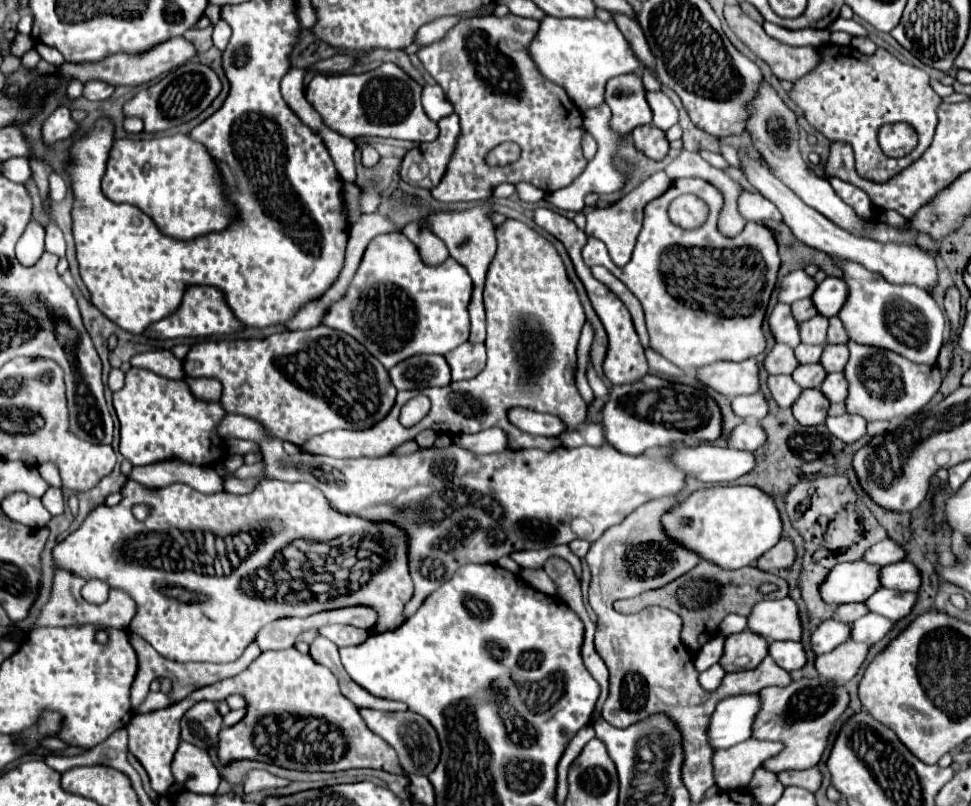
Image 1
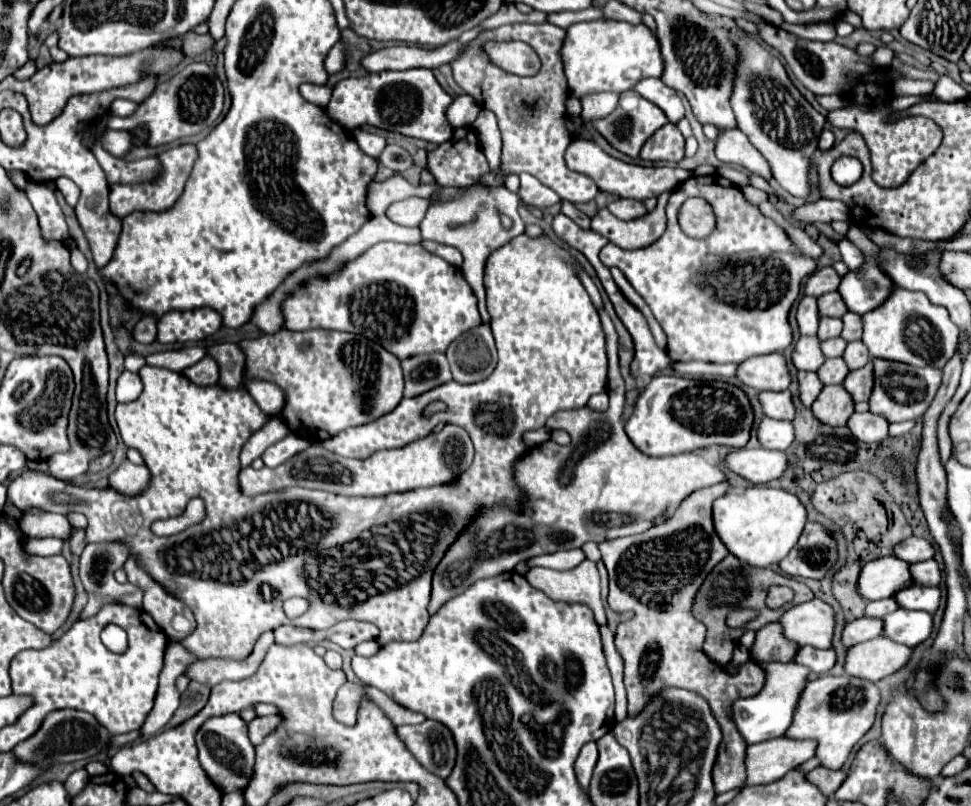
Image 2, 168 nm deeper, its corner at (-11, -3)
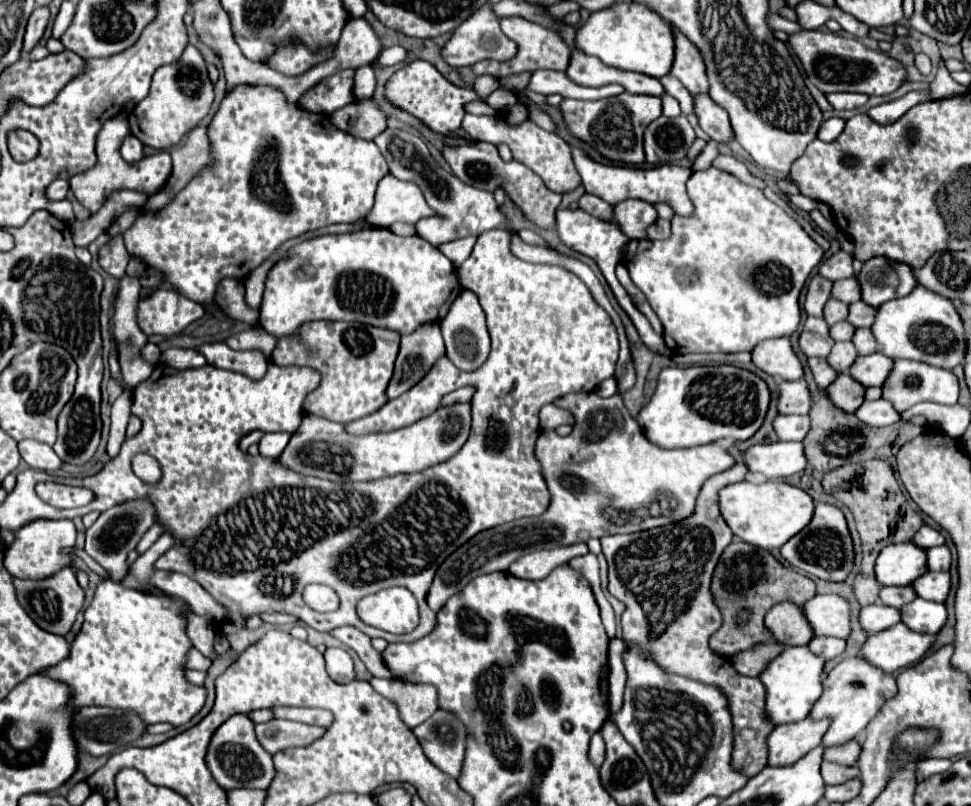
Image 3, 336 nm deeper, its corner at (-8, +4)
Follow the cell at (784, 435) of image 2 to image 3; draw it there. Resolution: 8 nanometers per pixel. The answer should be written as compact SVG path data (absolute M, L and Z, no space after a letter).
M779 415L773 423L781 441L803 441L809 433L809 415Z

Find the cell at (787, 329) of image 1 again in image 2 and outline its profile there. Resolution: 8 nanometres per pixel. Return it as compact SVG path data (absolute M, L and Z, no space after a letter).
M804 296L798 304L796 310L796 320L798 320L798 330L802 336L814 336L818 330L818 308L816 308L816 298Z

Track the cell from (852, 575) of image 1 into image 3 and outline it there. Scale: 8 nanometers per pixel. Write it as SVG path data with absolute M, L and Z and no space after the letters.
M915 543L887 545L875 565L881 585L909 585L927 571L927 551Z

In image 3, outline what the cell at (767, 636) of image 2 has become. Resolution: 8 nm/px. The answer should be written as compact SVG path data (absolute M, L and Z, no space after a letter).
M791 601L777 603L767 615L765 625L781 645L807 645L813 639L813 627L803 615L803 607Z

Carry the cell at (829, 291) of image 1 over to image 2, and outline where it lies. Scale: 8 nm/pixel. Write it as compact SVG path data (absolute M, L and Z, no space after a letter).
M864 262L858 270L848 272L838 292L846 304L846 308L854 314L866 314L868 310L874 310L884 298L888 298L892 290L892 280L874 264Z

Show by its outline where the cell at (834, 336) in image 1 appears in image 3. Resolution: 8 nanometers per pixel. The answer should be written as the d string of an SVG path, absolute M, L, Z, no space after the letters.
M857 301L857 303L851 303L847 321L853 323L855 327L871 327L875 321L875 315L877 315L875 307L867 305L865 301Z

